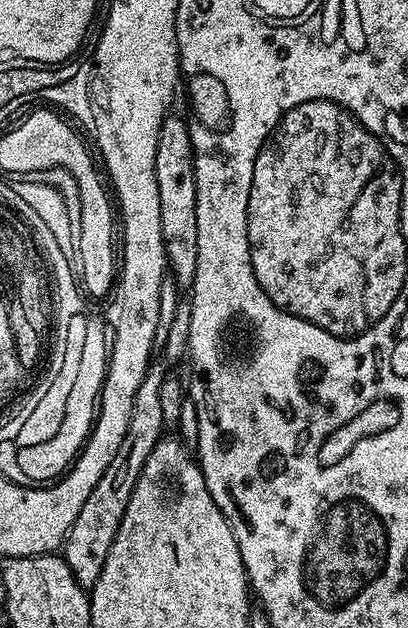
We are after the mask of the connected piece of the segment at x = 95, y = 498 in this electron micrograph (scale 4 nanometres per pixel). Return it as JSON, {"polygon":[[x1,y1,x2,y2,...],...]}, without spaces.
{"polygon":[[156,358,149,363,146,374,134,394,130,422,122,438,122,446,118,446,118,454,110,458,110,466,106,466,106,474,98,478,98,486,90,490,90,498,86,498,82,510,78,510,78,518,69,530,68,537,64,539,62,545,64,561,70,566,76,581,86,590,91,589,92,585,98,582,102,574,102,566,106,566,106,554,110,554,110,546,118,534,122,514,126,514,130,494,134,494,134,486,142,474,142,466,146,466,146,458,150,450,154,450,154,446,165,435,159,391,169,372,169,367,163,359]]}

